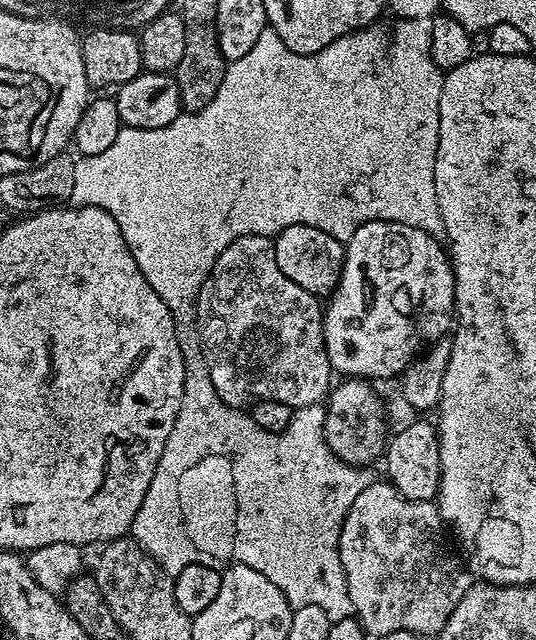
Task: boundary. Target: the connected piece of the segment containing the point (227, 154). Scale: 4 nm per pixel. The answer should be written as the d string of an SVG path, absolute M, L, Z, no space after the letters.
M265 27L257 42L253 42L253 50L249 54L241 54L236 60L230 61L225 70L225 78L221 82L221 90L213 97L213 102L205 106L200 112L183 112L175 121L179 123L179 152L171 150L141 150L141 129L120 127L117 139L109 150L101 150L101 154L84 156L76 159L74 171L74 187L70 203L77 208L103 208L117 222L129 250L139 267L143 264L143 216L191 216L191 264L187 264L187 272L147 272L145 282L157 290L157 298L169 306L169 314L173 314L175 333L179 338L179 349L183 354L183 365L185 366L185 390L181 398L181 410L177 410L177 422L173 422L173 430L169 434L169 442L165 442L165 450L161 454L161 462L153 474L153 482L145 494L145 502L141 502L141 510L135 515L135 521L131 524L131 532L134 539L139 541L143 549L167 571L174 574L185 570L187 566L204 564L210 568L222 569L230 564L244 564L269 578L281 594L295 608L301 606L321 606L325 614L332 621L346 620L352 615L351 599L347 589L345 570L339 553L339 539L341 538L343 523L347 518L347 511L365 490L369 483L362 467L346 464L344 460L335 459L331 449L327 447L327 437L323 435L323 427L327 422L327 410L323 404L314 404L308 408L300 408L291 417L291 422L284 432L268 432L267 429L257 426L251 421L246 411L231 408L217 394L217 390L211 381L211 375L207 369L207 361L203 358L203 345L201 343L201 332L197 327L197 309L199 306L199 295L205 278L213 270L217 258L237 238L242 236L278 236L281 230L289 226L317 226L325 230L325 234L333 234L333 238L341 241L349 241L353 234L365 222L374 220L392 220L405 226L413 226L417 230L425 230L430 236L439 238L444 235L443 219L441 210L437 206L437 190L435 189L435 163L437 162L437 146L439 145L439 123L441 114L441 90L443 89L443 78L445 74L433 74L433 82L429 82L429 96L423 96L419 102L411 104L415 106L409 114L403 112L401 122L385 122L383 128L363 128L359 124L359 116L351 110L349 100L349 64L353 58L353 48L363 48L363 36L352 36L347 40L340 40L333 44L325 52L309 54L297 54L281 42L277 30Z

